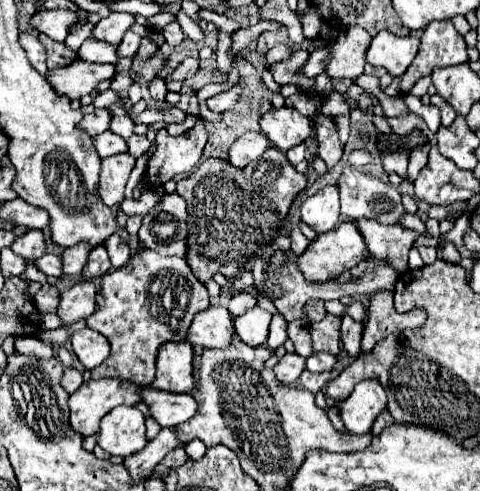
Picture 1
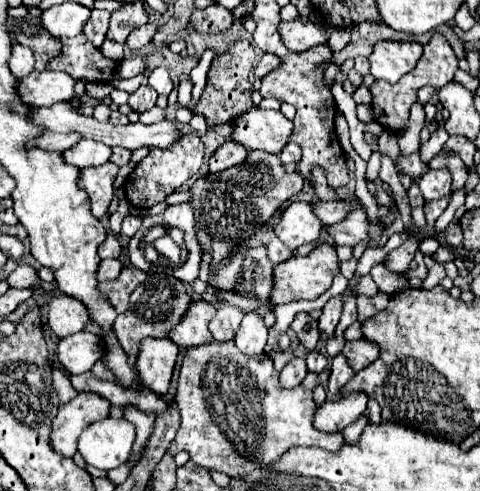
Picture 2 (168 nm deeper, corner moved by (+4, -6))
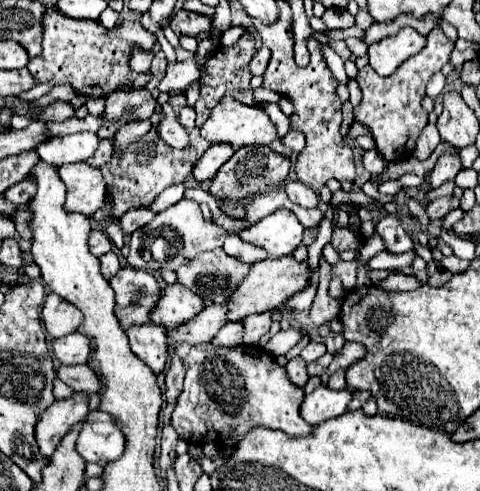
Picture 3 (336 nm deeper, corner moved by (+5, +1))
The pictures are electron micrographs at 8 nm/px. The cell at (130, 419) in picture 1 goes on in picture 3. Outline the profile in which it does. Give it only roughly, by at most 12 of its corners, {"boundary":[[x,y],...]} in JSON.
{"boundary":[[90,411],[76,447],[104,467],[122,457],[126,435],[112,415]]}

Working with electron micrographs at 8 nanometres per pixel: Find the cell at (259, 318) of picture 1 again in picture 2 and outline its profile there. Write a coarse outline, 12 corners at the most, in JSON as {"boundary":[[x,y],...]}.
{"boundary":[[255,312],[245,314],[235,346],[245,354],[261,354],[267,326]]}

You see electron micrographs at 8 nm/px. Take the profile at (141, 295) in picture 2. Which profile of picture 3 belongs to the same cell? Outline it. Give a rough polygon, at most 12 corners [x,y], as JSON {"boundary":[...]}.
{"boundary":[[142,269],[110,281],[122,329],[150,323],[160,281]]}

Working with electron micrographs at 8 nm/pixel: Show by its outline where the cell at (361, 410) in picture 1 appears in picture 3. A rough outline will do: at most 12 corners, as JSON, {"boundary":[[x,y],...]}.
{"boundary":[[320,385],[304,397],[300,415],[310,425],[340,417],[352,401],[348,389]]}

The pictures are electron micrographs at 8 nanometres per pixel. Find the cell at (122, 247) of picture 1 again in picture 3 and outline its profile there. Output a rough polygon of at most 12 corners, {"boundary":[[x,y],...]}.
{"boundary":[[100,229],[90,233],[90,253],[102,257],[112,251],[112,241]]}

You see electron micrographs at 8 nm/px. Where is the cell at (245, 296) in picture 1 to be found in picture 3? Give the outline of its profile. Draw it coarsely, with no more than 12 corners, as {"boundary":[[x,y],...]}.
{"boundary":[[208,305],[188,325],[168,329],[174,343],[210,341],[224,325],[228,307]]}

